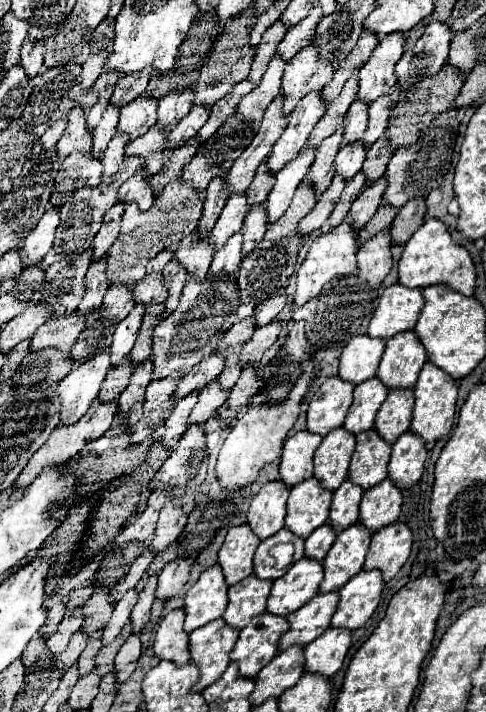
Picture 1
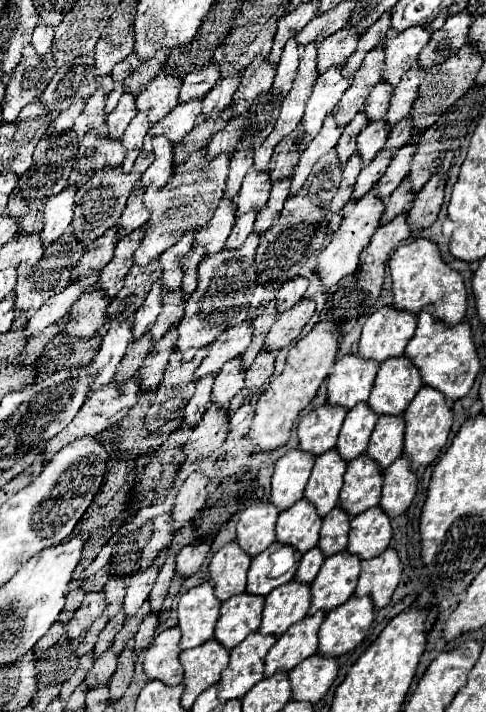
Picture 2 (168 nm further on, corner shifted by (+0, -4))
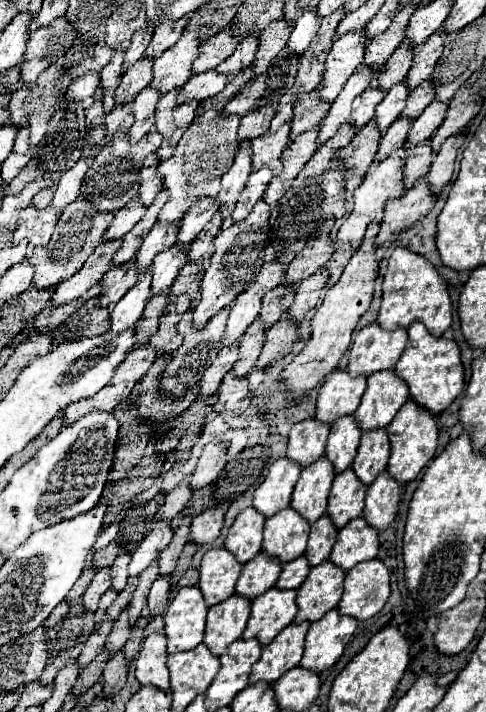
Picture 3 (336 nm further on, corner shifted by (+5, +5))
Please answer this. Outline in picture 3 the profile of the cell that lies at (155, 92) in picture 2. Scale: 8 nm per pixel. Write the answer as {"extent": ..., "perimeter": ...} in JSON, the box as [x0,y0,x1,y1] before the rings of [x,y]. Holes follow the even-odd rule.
{"extent":[152,30,200,94],"perimeter":[[[186,30],[180,42],[176,42],[160,58],[156,58],[152,86],[156,86],[156,90],[162,90],[162,94],[174,88],[182,88],[190,80],[192,62],[200,54],[198,46],[200,46],[198,34]]]}

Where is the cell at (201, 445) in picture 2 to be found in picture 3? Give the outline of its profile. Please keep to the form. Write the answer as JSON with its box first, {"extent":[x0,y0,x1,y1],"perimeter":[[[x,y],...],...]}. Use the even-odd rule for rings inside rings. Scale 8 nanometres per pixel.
{"extent":[214,372,252,412],"perimeter":[[[228,372],[220,384],[220,396],[214,408],[242,412],[250,404],[250,398],[252,398],[248,386],[250,386],[248,378],[238,378],[236,372]]]}

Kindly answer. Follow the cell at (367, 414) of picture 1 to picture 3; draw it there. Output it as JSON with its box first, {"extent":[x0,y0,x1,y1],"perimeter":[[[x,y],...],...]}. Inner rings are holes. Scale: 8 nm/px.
{"extent":[326,416,360,474],"perimeter":[[[354,416],[340,418],[340,422],[334,422],[330,428],[330,436],[326,442],[326,458],[332,462],[334,472],[340,474],[346,468],[350,468],[358,444],[360,444],[360,428],[356,428]]]}

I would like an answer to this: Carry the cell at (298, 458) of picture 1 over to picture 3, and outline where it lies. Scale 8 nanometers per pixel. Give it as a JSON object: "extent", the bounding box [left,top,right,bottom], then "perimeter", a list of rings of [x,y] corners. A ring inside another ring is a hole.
{"extent":[252,458,302,518],"perimeter":[[[286,458],[276,460],[268,470],[266,480],[256,488],[252,506],[266,518],[288,508],[300,472],[302,468],[296,466],[296,462],[288,462]]]}

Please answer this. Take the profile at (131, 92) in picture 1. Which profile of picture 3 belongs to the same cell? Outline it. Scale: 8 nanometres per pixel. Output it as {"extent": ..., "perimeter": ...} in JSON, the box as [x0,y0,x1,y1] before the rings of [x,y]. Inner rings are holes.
{"extent":[146,16,190,58],"perimeter":[[[186,16],[186,18],[180,18],[180,20],[162,22],[162,26],[158,26],[156,32],[154,32],[154,36],[152,36],[152,42],[150,42],[148,50],[146,50],[146,56],[158,58],[160,54],[164,54],[164,50],[168,50],[170,46],[174,46],[180,40],[180,36],[182,36],[188,20],[190,18]]]}

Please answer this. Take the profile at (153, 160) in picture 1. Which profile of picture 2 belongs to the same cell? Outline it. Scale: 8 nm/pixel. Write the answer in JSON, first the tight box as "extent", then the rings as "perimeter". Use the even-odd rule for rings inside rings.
{"extent":[147,101,201,145],"perimeter":[[[193,101],[193,103],[185,103],[185,105],[177,105],[165,119],[161,119],[159,123],[155,123],[149,133],[147,133],[147,141],[163,135],[167,137],[173,145],[179,145],[183,141],[183,137],[195,127],[197,123],[197,115],[201,111],[201,101]]]}

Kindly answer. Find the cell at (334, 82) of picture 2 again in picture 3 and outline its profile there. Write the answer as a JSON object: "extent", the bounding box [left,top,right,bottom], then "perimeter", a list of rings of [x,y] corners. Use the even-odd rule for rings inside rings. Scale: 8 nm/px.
{"extent":[318,28,368,102],"perimeter":[[[360,28],[340,36],[334,42],[326,60],[326,72],[324,72],[322,84],[318,88],[318,92],[322,94],[322,100],[332,102],[340,94],[348,78],[364,62],[364,50],[368,44],[364,36],[366,36],[366,30]]]}

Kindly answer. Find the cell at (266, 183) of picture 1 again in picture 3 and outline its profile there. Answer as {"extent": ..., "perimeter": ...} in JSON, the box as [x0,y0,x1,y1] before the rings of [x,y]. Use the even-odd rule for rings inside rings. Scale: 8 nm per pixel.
{"extent":[290,90,330,138],"perimeter":[[[312,90],[310,94],[302,96],[294,108],[294,118],[292,118],[292,132],[290,138],[300,136],[302,132],[310,130],[314,124],[318,124],[330,108],[330,102],[320,100],[318,90]]]}

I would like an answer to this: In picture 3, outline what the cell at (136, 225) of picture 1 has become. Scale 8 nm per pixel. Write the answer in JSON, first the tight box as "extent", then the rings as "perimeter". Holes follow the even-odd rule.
{"extent":[158,110,238,222],"perimeter":[[[206,110],[194,118],[192,126],[184,132],[182,140],[178,142],[172,158],[160,162],[158,170],[164,176],[164,188],[170,192],[170,200],[162,208],[158,220],[162,222],[176,222],[184,216],[188,206],[196,198],[216,196],[220,192],[222,174],[228,172],[232,166],[236,150],[238,150],[238,116],[224,116],[224,110]]]}

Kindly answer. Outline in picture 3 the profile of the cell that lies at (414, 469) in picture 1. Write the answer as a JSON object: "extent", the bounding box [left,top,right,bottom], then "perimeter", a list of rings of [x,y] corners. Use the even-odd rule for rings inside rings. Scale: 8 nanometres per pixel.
{"extent":[364,472,400,530],"perimeter":[[[382,472],[366,492],[366,506],[364,506],[364,520],[368,526],[376,530],[386,530],[398,510],[400,502],[400,484],[390,478],[388,472]]]}

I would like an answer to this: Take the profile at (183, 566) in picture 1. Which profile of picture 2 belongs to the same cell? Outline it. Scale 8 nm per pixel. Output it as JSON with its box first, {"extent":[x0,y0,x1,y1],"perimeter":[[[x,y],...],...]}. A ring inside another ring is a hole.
{"extent":[175,539,209,579],"perimeter":[[[209,539],[207,541],[201,541],[201,543],[195,543],[195,545],[189,545],[189,547],[183,547],[179,551],[179,555],[175,557],[177,563],[175,563],[175,575],[181,575],[183,579],[185,577],[191,577],[199,571],[201,563],[205,561],[205,555],[209,551]]]}

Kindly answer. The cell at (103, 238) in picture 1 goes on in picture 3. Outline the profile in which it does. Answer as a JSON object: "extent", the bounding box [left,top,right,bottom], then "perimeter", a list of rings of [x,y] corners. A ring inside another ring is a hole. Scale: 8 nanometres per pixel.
{"extent":[140,154,162,206],"perimeter":[[[150,154],[146,160],[144,160],[144,166],[140,170],[140,176],[142,176],[142,186],[140,186],[140,198],[144,200],[146,206],[152,204],[154,196],[162,190],[162,176],[156,172],[156,166],[158,166],[158,156],[156,154]]]}

